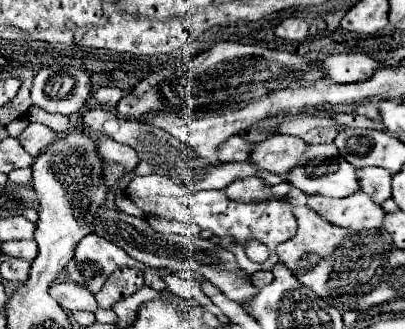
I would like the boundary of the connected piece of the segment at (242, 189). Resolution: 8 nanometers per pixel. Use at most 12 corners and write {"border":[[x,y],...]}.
{"border":[[261,177],[229,183],[225,195],[239,203],[291,199],[271,193]]}

